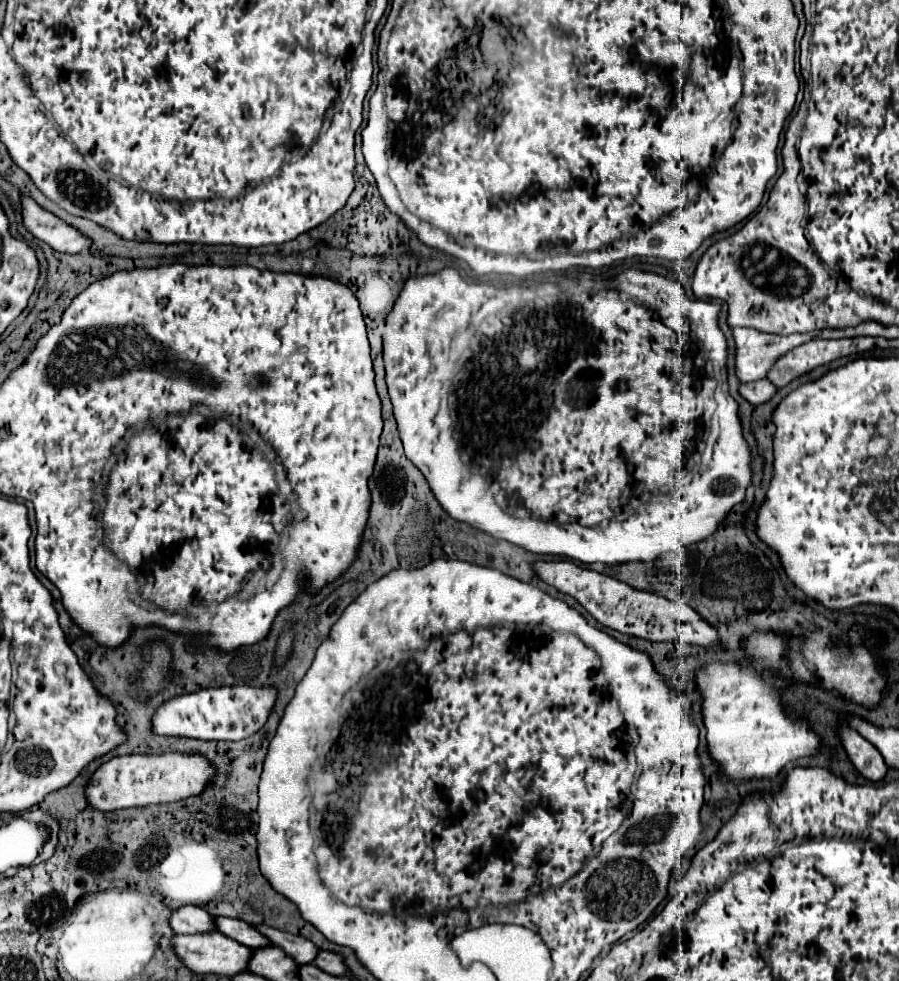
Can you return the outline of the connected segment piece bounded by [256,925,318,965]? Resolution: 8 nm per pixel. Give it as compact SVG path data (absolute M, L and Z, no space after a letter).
M256 925L256 931L264 933L264 937L268 937L268 941L272 945L284 949L288 953L288 957L292 957L298 965L312 963L314 957L316 957L318 947L312 941L304 939L302 935L292 935L292 933L278 931L278 929L272 929L272 927L266 927L266 925Z

